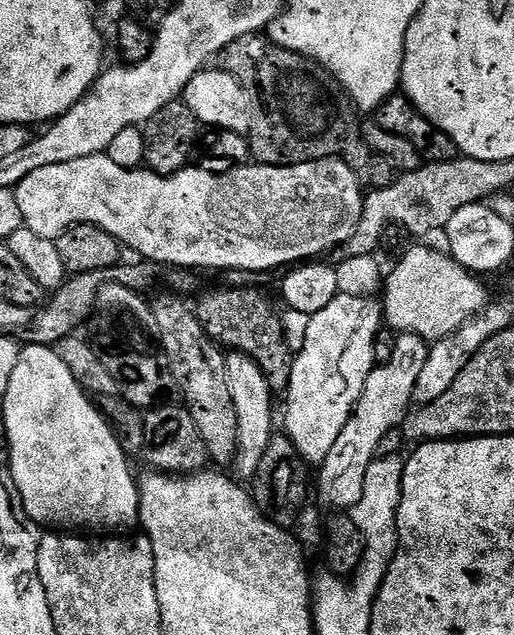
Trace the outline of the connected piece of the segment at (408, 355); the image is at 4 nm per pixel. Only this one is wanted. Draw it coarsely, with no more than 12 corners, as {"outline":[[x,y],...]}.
{"outline":[[400,333],[318,466],[319,493],[351,511],[379,444],[404,424],[431,350]]}

